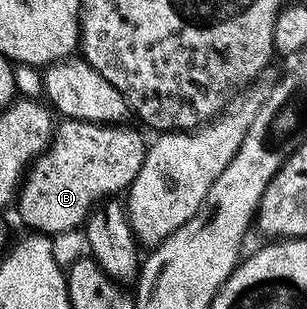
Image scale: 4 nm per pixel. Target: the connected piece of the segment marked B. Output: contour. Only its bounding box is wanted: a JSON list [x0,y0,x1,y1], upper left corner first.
[18,119,146,237]

